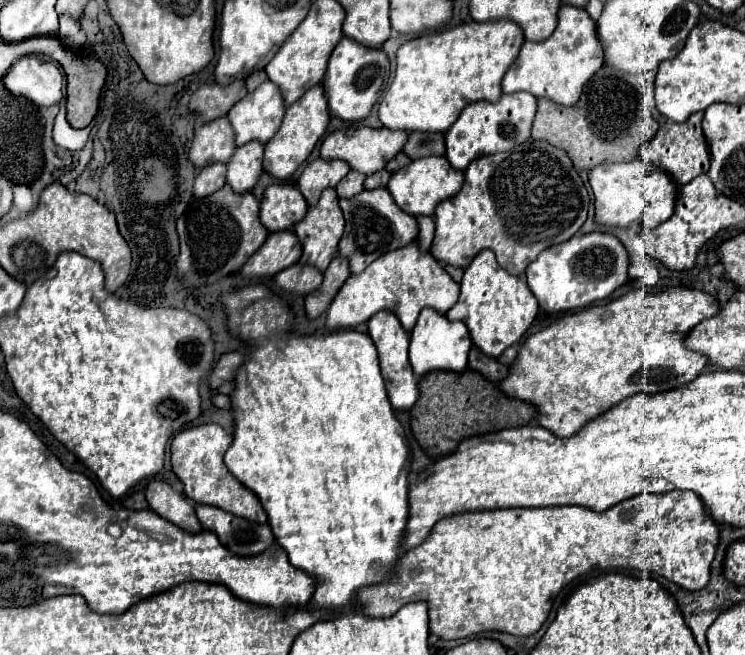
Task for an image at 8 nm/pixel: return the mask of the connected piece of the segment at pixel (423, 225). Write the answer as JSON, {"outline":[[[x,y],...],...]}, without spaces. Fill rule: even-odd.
{"outline":[[[417,217],[417,223],[419,223],[419,237],[417,237],[419,247],[423,251],[429,251],[433,235],[435,235],[435,221],[433,217]]]}

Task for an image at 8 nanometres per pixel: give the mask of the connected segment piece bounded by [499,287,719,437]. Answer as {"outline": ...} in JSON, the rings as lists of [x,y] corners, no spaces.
{"outline":[[[667,287],[659,293],[637,289],[605,305],[593,305],[577,313],[567,313],[525,339],[517,359],[509,365],[507,377],[499,381],[499,389],[503,389],[509,397],[535,405],[537,425],[551,431],[555,437],[569,437],[589,419],[635,393],[661,393],[693,381],[707,365],[707,357],[687,349],[683,345],[683,337],[703,319],[717,315],[717,311],[719,303],[709,293]]]}

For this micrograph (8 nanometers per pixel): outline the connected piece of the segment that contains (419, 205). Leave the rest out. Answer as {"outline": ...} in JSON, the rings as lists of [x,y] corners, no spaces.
{"outline":[[[435,155],[435,157],[425,157],[425,159],[415,159],[407,167],[397,169],[391,179],[387,189],[391,191],[395,203],[409,215],[433,215],[435,207],[439,201],[453,197],[463,185],[463,171],[453,169],[447,161],[447,157]]]}

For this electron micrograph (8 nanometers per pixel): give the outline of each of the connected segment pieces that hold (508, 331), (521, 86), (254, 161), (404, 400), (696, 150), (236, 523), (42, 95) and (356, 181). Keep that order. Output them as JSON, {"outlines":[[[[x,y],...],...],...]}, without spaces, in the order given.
{"outlines":[[[[485,249],[477,253],[471,265],[465,269],[461,281],[459,301],[447,311],[449,321],[463,321],[469,329],[473,343],[489,357],[499,357],[507,347],[519,343],[537,315],[537,299],[533,297],[523,277],[509,275],[495,261],[495,253]]],[[[561,5],[559,23],[553,35],[545,41],[525,41],[517,59],[503,77],[503,93],[527,91],[535,97],[547,97],[559,105],[571,107],[579,101],[583,85],[603,65],[603,47],[599,43],[595,21],[585,9],[573,9],[573,5]]],[[[249,141],[249,145],[237,147],[227,163],[227,183],[235,193],[247,193],[257,183],[263,167],[263,145],[259,141]]],[[[381,311],[375,313],[369,321],[369,335],[379,351],[379,363],[381,363],[381,373],[385,379],[385,389],[387,389],[387,397],[393,403],[395,409],[411,409],[413,403],[419,397],[419,389],[417,389],[417,377],[411,369],[411,363],[407,359],[407,349],[409,349],[409,333],[403,329],[403,325],[397,321],[397,317],[393,317],[393,313],[389,311]]],[[[693,113],[693,117],[689,117],[689,121],[685,123],[667,121],[657,131],[657,135],[641,147],[639,157],[665,169],[679,185],[685,185],[693,181],[697,175],[707,173],[709,171],[709,151],[707,151],[707,143],[705,143],[703,129],[701,129],[701,119],[703,119],[703,113]]],[[[201,503],[195,505],[195,513],[201,525],[217,533],[221,543],[237,555],[243,555],[243,557],[259,555],[275,541],[269,525],[257,525],[237,515],[225,513],[217,507],[201,505]]],[[[25,55],[15,61],[3,77],[3,85],[13,93],[27,97],[35,105],[55,105],[63,99],[63,75],[37,55]]],[[[351,169],[351,171],[345,175],[345,179],[341,179],[341,181],[337,183],[337,187],[335,187],[335,189],[337,189],[337,195],[339,195],[341,199],[347,199],[347,197],[353,197],[353,195],[361,193],[361,191],[363,191],[363,181],[365,181],[365,175]]]]}

